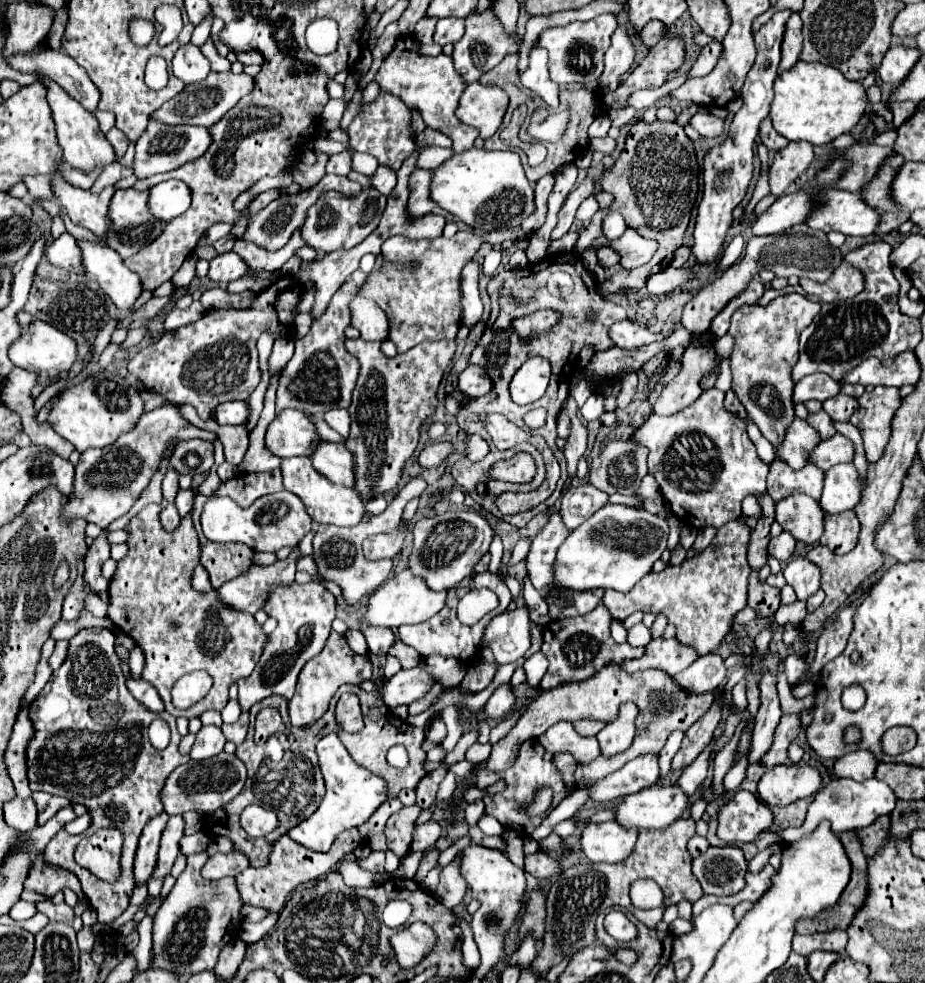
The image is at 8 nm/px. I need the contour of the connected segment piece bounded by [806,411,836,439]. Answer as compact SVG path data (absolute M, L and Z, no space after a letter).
M820 411L820 413L816 413L816 415L808 415L806 421L808 421L810 427L814 427L814 429L822 435L822 439L828 439L830 435L836 433L836 429L832 427L832 419L830 419L830 415L826 415L824 411Z

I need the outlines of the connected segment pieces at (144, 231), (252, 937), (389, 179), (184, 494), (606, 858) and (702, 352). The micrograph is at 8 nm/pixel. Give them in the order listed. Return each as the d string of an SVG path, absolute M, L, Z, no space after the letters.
M118 189L112 197L112 203L110 203L112 229L110 229L108 237L104 237L104 239L106 239L108 247L114 247L114 251L120 253L122 259L136 255L142 247L146 247L146 243L158 239L158 235L162 235L162 231L164 231L164 223L158 223L158 219L154 219L154 215L150 215L148 197L150 197L150 191L136 191L136 189Z
M268 913L262 921L258 921L258 923L244 923L242 925L242 933L240 933L240 937L250 945L250 943L256 943L256 941L260 941L274 925L276 925L276 921L278 921L278 913Z
M378 167L372 177L372 187L378 189L382 195L390 195L396 187L396 171L390 171L390 167Z
M180 489L176 495L176 501L174 501L180 517L184 517L192 509L192 503L194 503L194 491L192 489Z
M590 823L582 831L582 851L590 861L618 863L634 851L638 831L622 831L618 823Z
M693 347L685 349L680 373L662 389L654 403L654 413L672 415L690 405L702 393L700 379L716 365L714 347Z

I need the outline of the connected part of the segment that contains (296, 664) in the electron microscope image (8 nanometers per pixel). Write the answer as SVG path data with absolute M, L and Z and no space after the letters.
M312 581L308 585L294 583L290 587L274 587L268 603L264 605L264 611L278 621L278 627L274 633L270 633L256 669L246 679L238 681L238 701L244 711L270 695L282 695L286 699L294 695L294 685L300 669L306 661L318 655L328 641L332 621L336 617L336 599L318 581Z

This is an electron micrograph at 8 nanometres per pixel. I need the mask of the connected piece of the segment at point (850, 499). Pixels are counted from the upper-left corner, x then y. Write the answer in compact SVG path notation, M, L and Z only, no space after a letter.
M852 463L832 467L830 471L826 471L824 491L820 497L822 509L828 515L854 509L862 499L864 485L866 479L858 473L858 469Z

